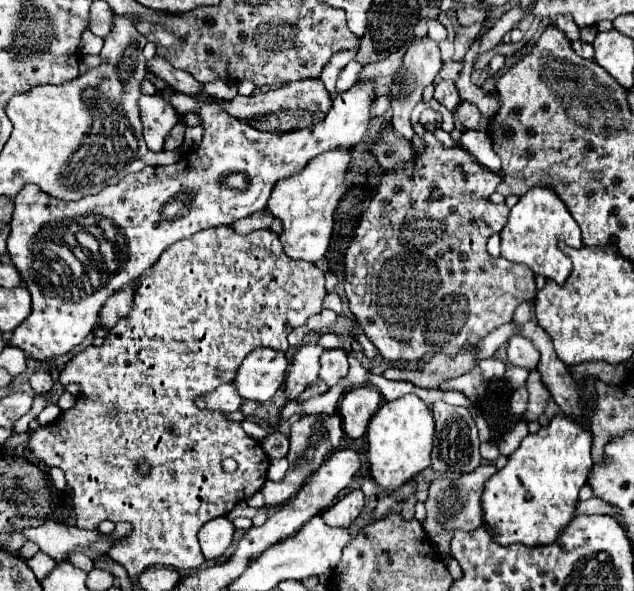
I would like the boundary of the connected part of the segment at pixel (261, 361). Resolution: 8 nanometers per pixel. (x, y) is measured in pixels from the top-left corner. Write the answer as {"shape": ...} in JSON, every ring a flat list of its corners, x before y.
{"shape":[[259,347,245,357,233,383,241,397,265,403,285,383,289,365,287,353,275,351,271,347]]}

